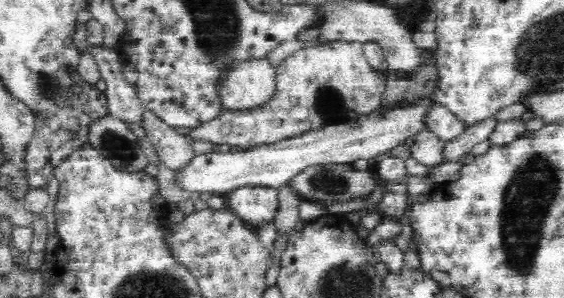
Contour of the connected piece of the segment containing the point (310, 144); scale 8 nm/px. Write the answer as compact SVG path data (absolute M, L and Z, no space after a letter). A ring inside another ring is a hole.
M424 95L423 98L415 98L411 102L407 102L406 99L400 99L399 102L382 102L371 113L359 115L355 122L348 121L337 125L329 124L329 126L296 135L294 138L263 144L245 151L233 149L227 154L217 154L217 152L211 150L207 154L197 154L185 167L175 171L172 179L181 190L189 193L211 192L214 196L225 197L227 193L242 187L267 187L278 190L309 166L352 165L353 162L359 159L374 162L377 158L385 156L393 148L408 144L411 138L417 136L421 130L427 129L425 121L435 103L437 102L432 98L432 95Z

